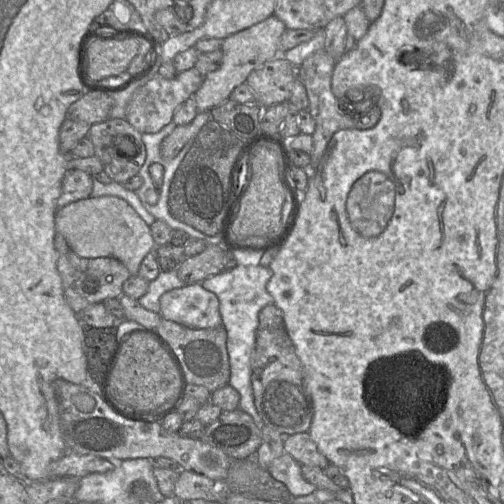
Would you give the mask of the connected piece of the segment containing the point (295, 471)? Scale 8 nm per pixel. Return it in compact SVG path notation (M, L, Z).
M287 453L273 460L267 471L283 483L294 497L309 495L317 489L304 478L301 465Z

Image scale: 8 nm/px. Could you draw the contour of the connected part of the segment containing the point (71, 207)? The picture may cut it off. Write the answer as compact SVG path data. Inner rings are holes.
M117 196L88 197L58 209L55 228L79 257L115 258L126 266L131 276L138 275L141 262L156 248L150 226L128 202Z

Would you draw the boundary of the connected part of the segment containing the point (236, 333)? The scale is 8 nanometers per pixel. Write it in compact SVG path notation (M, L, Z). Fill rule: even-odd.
M237 265L232 270L222 271L201 282L202 287L214 293L219 300L222 326L227 333L227 352L230 364L229 384L240 394L239 409L249 414L258 424L261 422L261 417L253 400L252 358L256 345L259 312L266 305L273 303L273 297L266 289L271 276L272 272L269 267Z

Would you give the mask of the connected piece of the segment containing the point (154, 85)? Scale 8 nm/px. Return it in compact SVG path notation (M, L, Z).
M193 67L183 72L177 73L174 78L167 79L158 75L158 68L154 71L153 75L140 86L133 94L126 110L125 119L140 133L157 133L164 126L169 124L178 106L183 103L189 97L194 96L197 90L200 88L204 77L199 71Z

